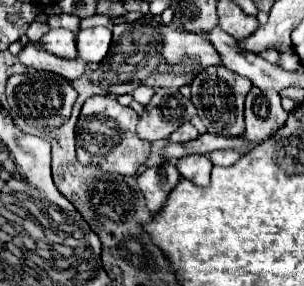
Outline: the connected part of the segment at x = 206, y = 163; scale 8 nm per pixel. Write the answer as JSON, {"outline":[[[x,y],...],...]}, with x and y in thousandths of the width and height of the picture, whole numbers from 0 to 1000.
{"outline":[[[602,545],[576,566],[582,594],[595,601],[602,622],[628,629],[648,650],[681,650],[688,643],[688,615],[694,615],[694,559],[681,545]]]}

